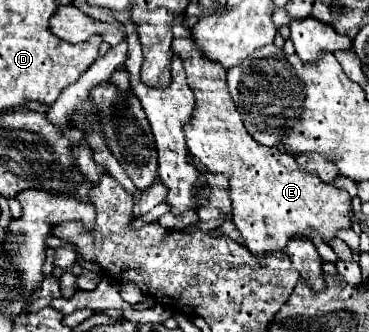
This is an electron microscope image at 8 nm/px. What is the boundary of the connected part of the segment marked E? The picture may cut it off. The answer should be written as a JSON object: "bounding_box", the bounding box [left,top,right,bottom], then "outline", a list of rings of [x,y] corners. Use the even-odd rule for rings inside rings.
{"bounding_box":[172,16,352,260],"outline":[[[178,16],[172,22],[172,32],[174,32],[174,54],[182,60],[182,66],[186,70],[188,86],[192,88],[196,96],[196,108],[194,108],[194,120],[186,128],[186,144],[188,150],[194,158],[198,158],[212,174],[224,174],[230,182],[230,198],[232,198],[232,222],[238,228],[240,236],[244,238],[246,248],[252,252],[254,258],[264,260],[268,252],[274,250],[284,250],[288,242],[294,236],[304,236],[310,238],[312,232],[320,234],[324,242],[334,240],[338,230],[352,228],[350,220],[350,194],[346,190],[336,188],[334,184],[322,182],[318,176],[304,174],[304,170],[298,168],[296,160],[292,154],[280,154],[276,148],[268,148],[258,144],[244,128],[240,114],[236,112],[234,100],[228,94],[226,88],[226,70],[220,68],[220,64],[212,64],[212,60],[200,60],[196,56],[196,48],[192,48],[192,42],[188,40],[190,28],[182,24],[184,16]]]}

